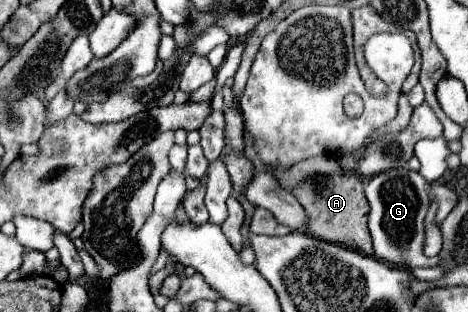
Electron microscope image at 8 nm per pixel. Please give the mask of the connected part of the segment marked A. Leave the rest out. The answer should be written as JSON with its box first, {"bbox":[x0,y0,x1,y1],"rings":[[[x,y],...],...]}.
{"bbox":[291,173,373,255],"rings":[[[343,173],[343,175],[315,175],[307,181],[299,183],[291,193],[299,199],[299,203],[305,207],[309,221],[305,233],[323,239],[341,243],[349,249],[357,249],[365,255],[373,255],[371,247],[371,235],[367,229],[367,213],[369,203],[363,195],[363,183],[353,177],[355,173]]]}

